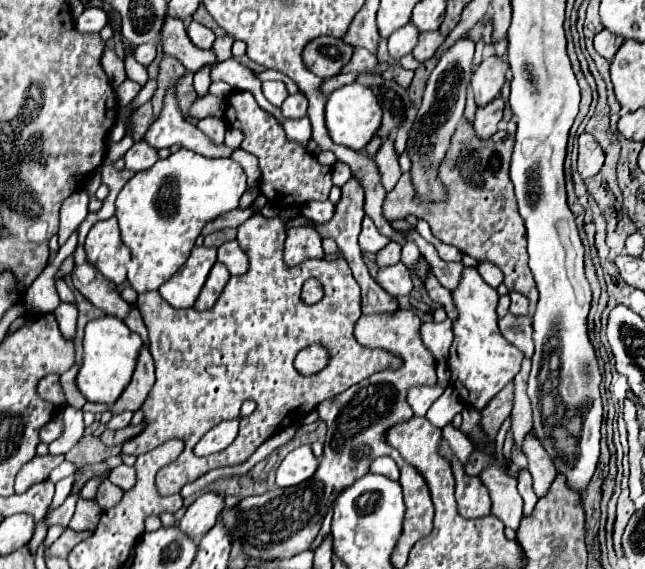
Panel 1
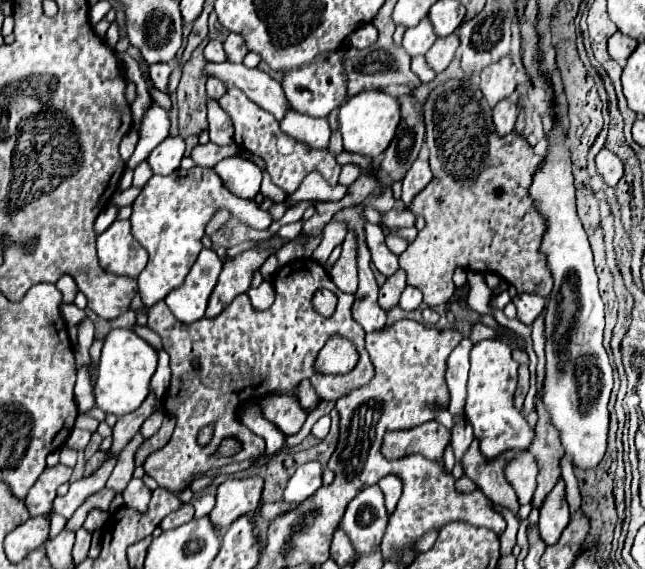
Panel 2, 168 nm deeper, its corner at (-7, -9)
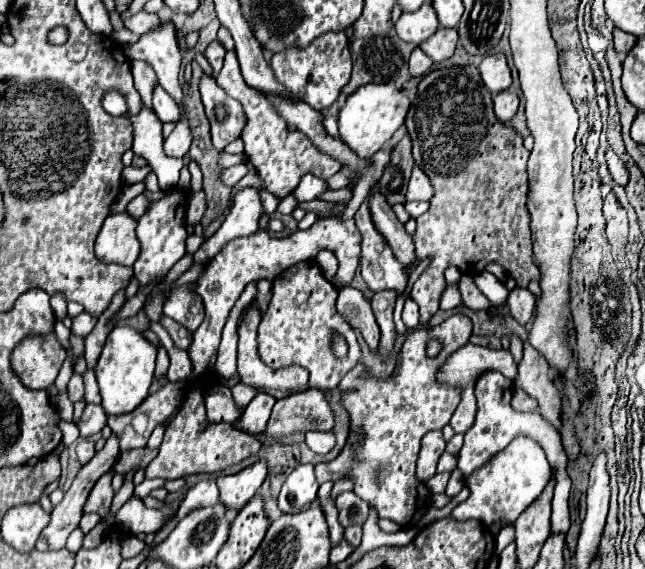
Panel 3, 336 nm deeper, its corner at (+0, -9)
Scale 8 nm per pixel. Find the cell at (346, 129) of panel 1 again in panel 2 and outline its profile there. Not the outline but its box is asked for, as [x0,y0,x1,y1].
[339,90,401,158]

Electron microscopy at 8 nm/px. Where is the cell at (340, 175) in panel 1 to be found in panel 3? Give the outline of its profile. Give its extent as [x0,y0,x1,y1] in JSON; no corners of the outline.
[292,174,328,202]

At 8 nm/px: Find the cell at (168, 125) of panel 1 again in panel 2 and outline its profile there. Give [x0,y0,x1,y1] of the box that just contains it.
[213,158,263,200]

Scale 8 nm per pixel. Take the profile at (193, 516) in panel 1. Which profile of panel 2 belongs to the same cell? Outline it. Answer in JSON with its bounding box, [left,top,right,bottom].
[211,478,263,530]

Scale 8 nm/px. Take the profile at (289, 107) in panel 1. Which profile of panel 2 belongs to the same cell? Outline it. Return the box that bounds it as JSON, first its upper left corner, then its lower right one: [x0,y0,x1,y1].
[281,46,347,118]

